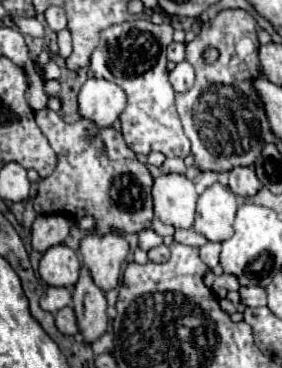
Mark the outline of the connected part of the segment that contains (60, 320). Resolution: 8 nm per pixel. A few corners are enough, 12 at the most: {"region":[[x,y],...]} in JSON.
{"region":[[73,307],[55,315],[55,325],[63,335],[79,333]]}

